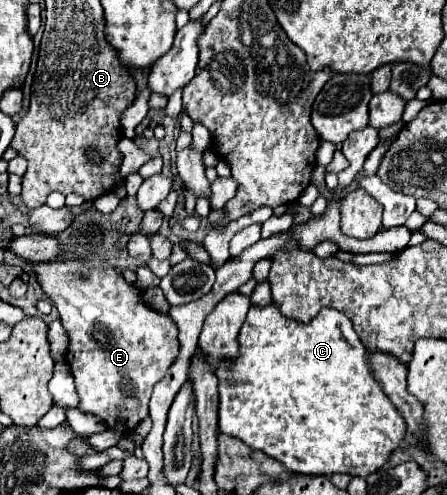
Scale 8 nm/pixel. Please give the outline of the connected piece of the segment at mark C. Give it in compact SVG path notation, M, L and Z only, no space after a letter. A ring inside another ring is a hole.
M274 304L264 306L264 308L252 306L246 322L242 326L242 332L238 336L238 342L240 342L240 356L234 360L234 364L230 362L230 366L220 366L216 372L216 376L220 380L218 390L220 390L220 432L222 434L228 434L232 438L240 438L244 444L248 444L254 450L262 450L270 458L280 460L294 474L332 476L332 474L340 472L340 474L366 478L368 474L374 474L376 470L380 470L390 460L392 452L396 452L402 446L404 436L406 436L406 422L404 422L402 414L398 412L398 408L386 398L382 386L378 386L378 382L370 370L370 364L368 364L366 348L360 342L358 334L354 332L352 322L350 322L350 318L346 318L346 314L332 310L332 308L324 308L324 310L320 310L320 314L310 324L300 324L296 320L282 316L282 312Z

